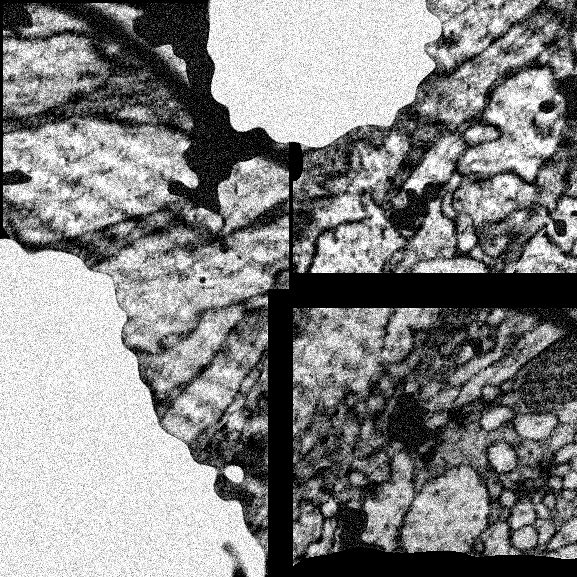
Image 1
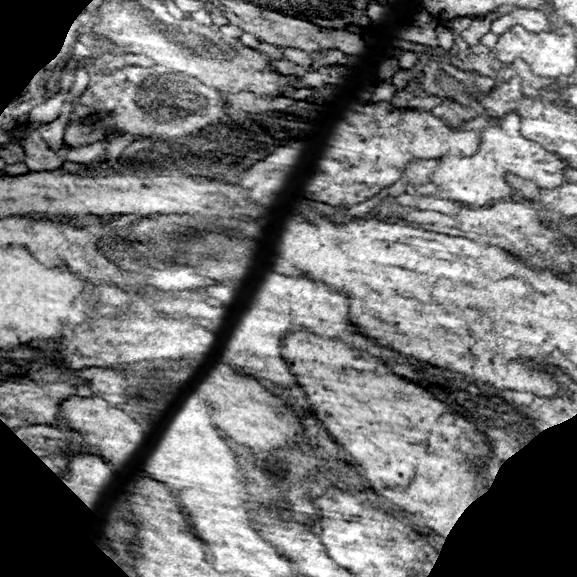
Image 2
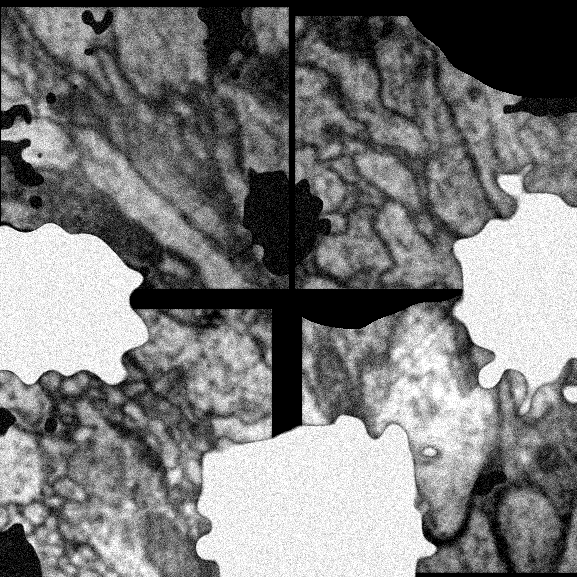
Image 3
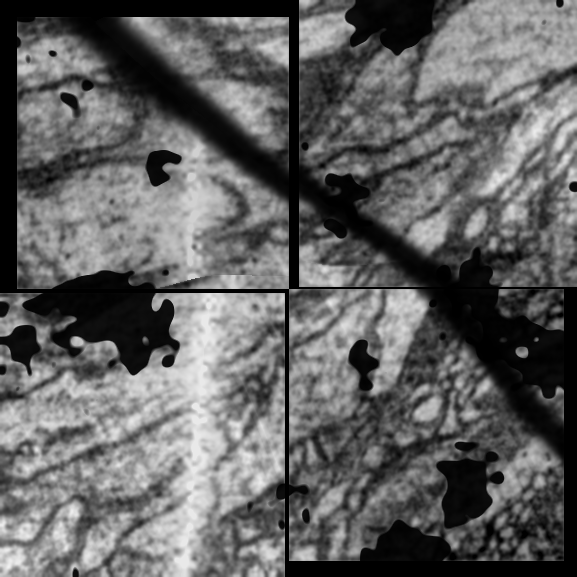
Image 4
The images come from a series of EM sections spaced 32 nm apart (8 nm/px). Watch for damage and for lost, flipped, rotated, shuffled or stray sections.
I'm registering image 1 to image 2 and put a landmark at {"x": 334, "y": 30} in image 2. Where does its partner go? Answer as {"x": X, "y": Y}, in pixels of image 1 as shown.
{"x": 515, "y": 369}

